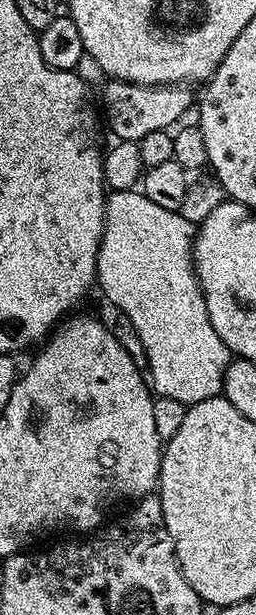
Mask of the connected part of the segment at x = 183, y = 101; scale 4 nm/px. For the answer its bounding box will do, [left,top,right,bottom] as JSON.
[99,79,195,141]

